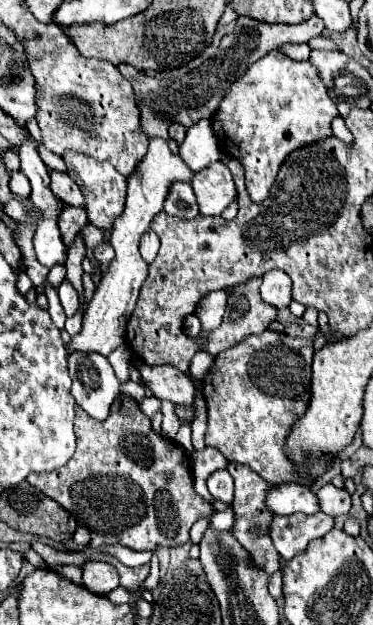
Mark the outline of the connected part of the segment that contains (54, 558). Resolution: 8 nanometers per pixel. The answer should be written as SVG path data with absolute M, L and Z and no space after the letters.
M31 543L31 549L37 551L41 555L41 559L51 565L51 567L57 567L57 565L67 565L67 563L73 563L73 565L83 565L87 561L87 555L67 555L67 553L61 553L61 551L55 551L53 547L47 547L43 543Z

